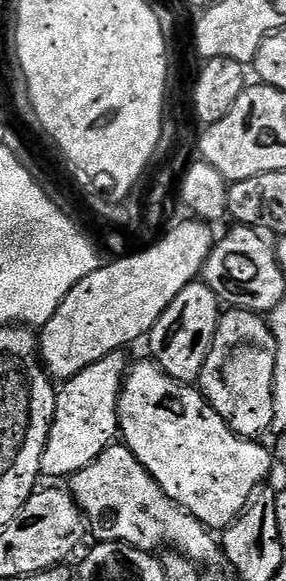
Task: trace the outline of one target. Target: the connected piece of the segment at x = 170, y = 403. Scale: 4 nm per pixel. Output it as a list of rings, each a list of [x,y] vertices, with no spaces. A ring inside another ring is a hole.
[[[147,361],[147,363],[138,363],[129,368],[128,374],[122,384],[122,391],[118,394],[118,425],[120,428],[121,438],[128,449],[135,454],[135,457],[140,461],[140,465],[147,470],[151,478],[158,483],[160,489],[170,498],[185,510],[188,514],[192,514],[204,526],[211,529],[225,529],[237,519],[238,514],[246,508],[246,504],[254,495],[259,487],[267,482],[266,478],[270,475],[270,451],[266,447],[261,447],[261,442],[244,439],[237,435],[236,432],[230,430],[228,424],[221,419],[218,414],[211,409],[210,404],[206,402],[201,390],[197,386],[187,385],[185,383],[177,383],[172,377],[168,377],[159,369],[157,363]]]

